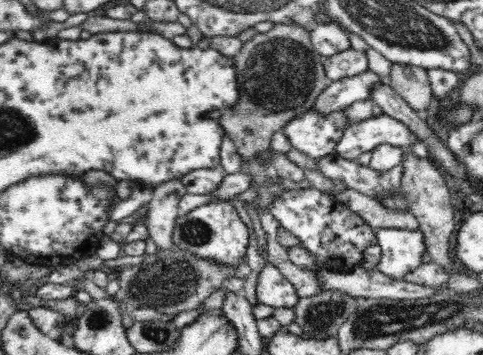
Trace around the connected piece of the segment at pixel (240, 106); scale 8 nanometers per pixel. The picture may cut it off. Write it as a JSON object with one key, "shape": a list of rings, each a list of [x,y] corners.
{"shape":[[[297,22],[274,23],[269,32],[256,33],[251,40],[243,42],[241,50],[232,58],[238,97],[234,105],[221,111],[219,123],[242,156],[250,160],[242,170],[251,171],[254,185],[274,174],[263,162],[254,161],[256,154],[270,150],[271,137],[285,129],[293,118],[305,116],[327,86],[325,58],[314,50],[309,32]]]}

